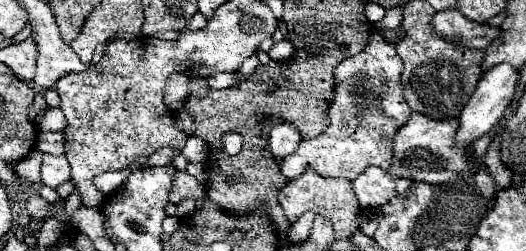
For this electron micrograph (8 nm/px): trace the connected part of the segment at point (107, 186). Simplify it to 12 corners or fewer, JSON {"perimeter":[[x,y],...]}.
{"perimeter":[[131,163],[121,171],[97,175],[93,183],[105,195],[119,189],[129,173],[139,169]]}

